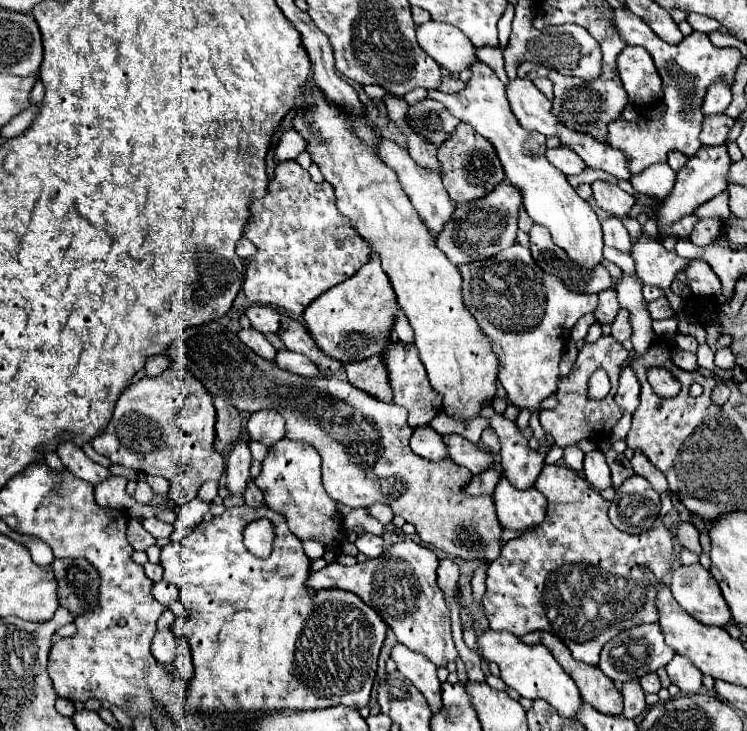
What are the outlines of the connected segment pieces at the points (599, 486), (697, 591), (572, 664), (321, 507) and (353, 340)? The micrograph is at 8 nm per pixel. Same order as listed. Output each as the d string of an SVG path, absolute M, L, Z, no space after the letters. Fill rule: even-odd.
M591 451L585 455L585 467L583 467L585 479L595 487L597 491L603 491L611 487L611 471L605 463L605 455L601 451Z
M681 565L673 571L671 593L675 601L697 621L725 627L731 621L729 607L713 575L697 565Z
M533 631L521 637L523 643L541 643L545 645L553 657L559 661L559 665L571 675L575 685L579 687L581 699L589 705L593 705L599 713L605 715L621 715L623 713L623 697L619 689L613 685L609 677L601 673L601 669L593 665L583 665L581 661L575 661L569 653L569 649L551 633L545 631Z
M281 439L271 445L269 455L263 459L263 469L259 477L253 479L257 487L265 495L265 503L269 509L283 513L289 525L289 531L297 535L301 541L317 541L325 549L339 549L345 539L345 527L341 523L341 513L337 503L327 495L321 483L321 461L317 459L317 451L299 441Z
M371 253L371 259L353 277L349 277L349 281L343 281L323 293L305 309L303 317L307 331L325 355L339 359L341 363L353 363L373 357L391 341L389 335L397 311L397 295L389 285L389 277L381 269L377 253Z

